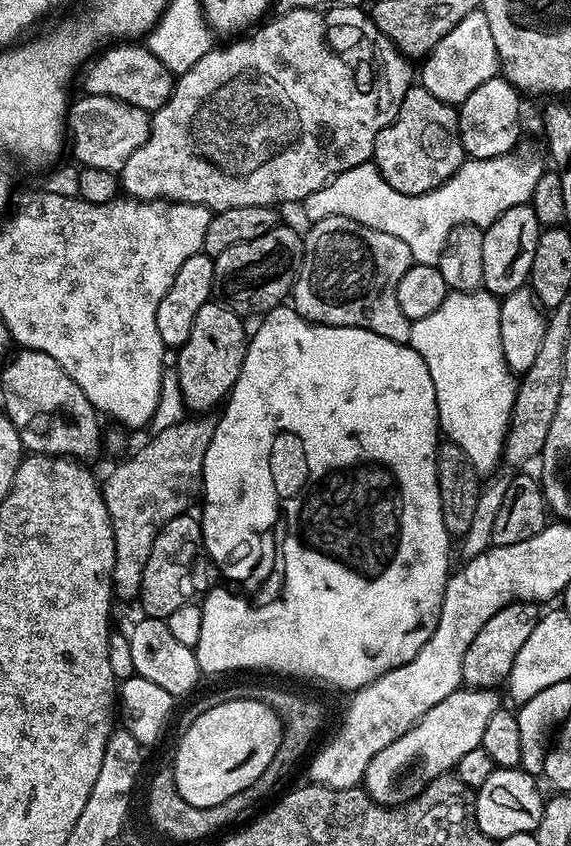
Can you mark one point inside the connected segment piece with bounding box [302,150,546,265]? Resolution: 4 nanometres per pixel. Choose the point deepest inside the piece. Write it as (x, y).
(479, 192)

